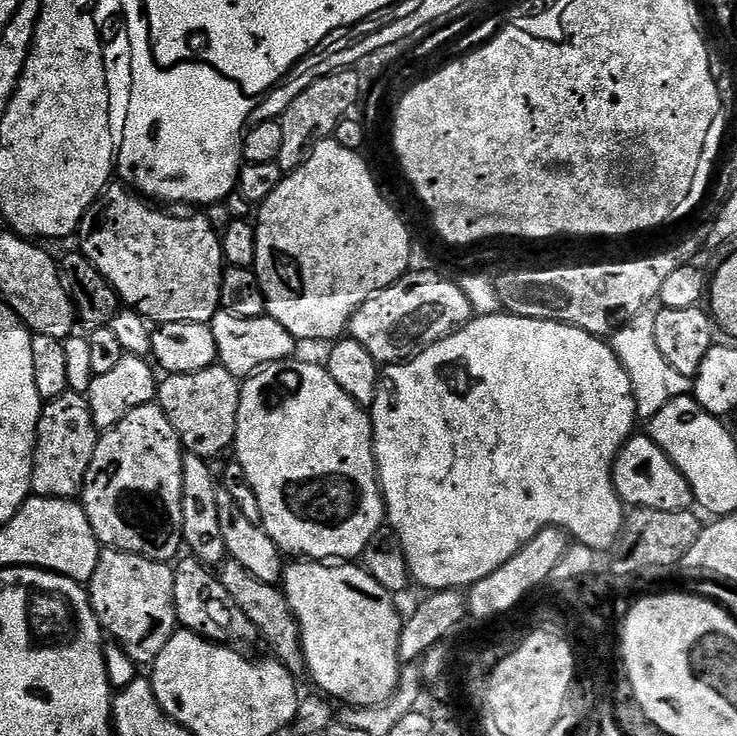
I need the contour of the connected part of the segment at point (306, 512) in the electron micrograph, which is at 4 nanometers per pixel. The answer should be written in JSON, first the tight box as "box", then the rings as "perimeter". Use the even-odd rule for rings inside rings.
{"box":[234,360,386,562],"perimeter":[[[283,360],[277,364],[271,364],[253,376],[247,377],[240,386],[240,401],[238,402],[238,426],[236,427],[236,443],[234,453],[252,492],[256,495],[256,504],[260,507],[259,523],[264,533],[280,547],[281,553],[293,552],[293,557],[309,558],[314,562],[352,562],[363,557],[366,550],[366,542],[374,538],[374,534],[385,527],[386,509],[384,506],[384,494],[380,491],[380,477],[376,470],[376,453],[372,451],[372,417],[365,409],[359,408],[330,378],[327,367],[323,363],[311,364],[308,360]]]}

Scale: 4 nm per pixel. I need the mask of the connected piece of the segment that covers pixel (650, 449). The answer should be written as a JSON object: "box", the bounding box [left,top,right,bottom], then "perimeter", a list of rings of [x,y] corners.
{"box":[612,434,694,512],"perimeter":[[[647,434],[633,435],[631,440],[624,443],[612,465],[612,485],[625,505],[632,508],[682,512],[691,509],[694,504],[692,488],[684,475]]]}

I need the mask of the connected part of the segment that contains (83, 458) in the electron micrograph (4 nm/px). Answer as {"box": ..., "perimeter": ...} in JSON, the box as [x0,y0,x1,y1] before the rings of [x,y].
{"box":[32,390,98,500],"perimeter":[[[69,390],[47,401],[40,409],[36,431],[32,492],[55,500],[76,500],[83,493],[97,439],[98,429],[92,421],[87,395]]]}

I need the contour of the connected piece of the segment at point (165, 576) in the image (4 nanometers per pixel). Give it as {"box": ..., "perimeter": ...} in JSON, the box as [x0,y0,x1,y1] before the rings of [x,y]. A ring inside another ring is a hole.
{"box":[86,548,178,666],"perimeter":[[[104,548],[98,558],[98,566],[86,585],[86,591],[101,629],[126,650],[128,657],[137,666],[152,665],[158,654],[162,654],[162,646],[166,646],[166,642],[170,642],[170,638],[178,630],[174,602],[174,568],[171,563],[151,560],[133,552],[119,552],[117,548]]]}

